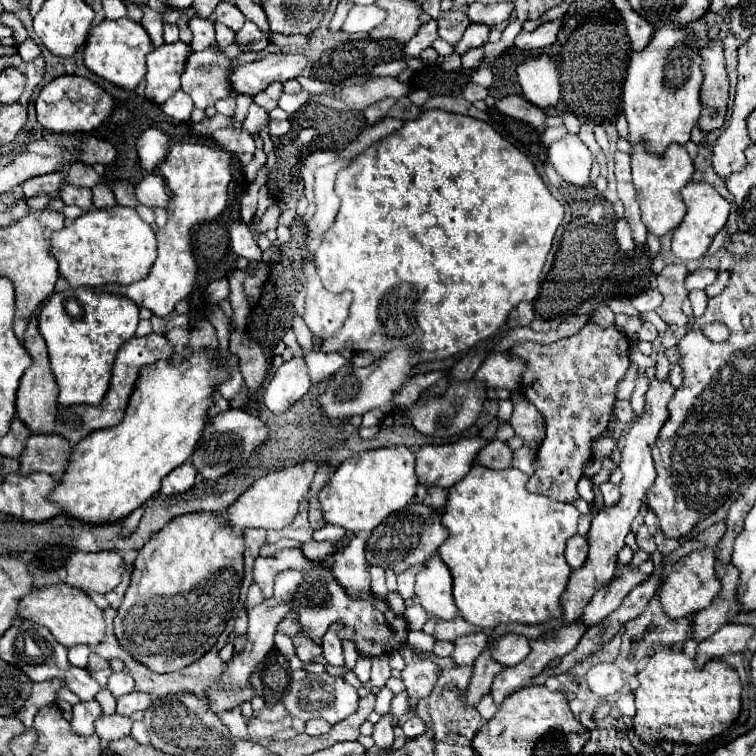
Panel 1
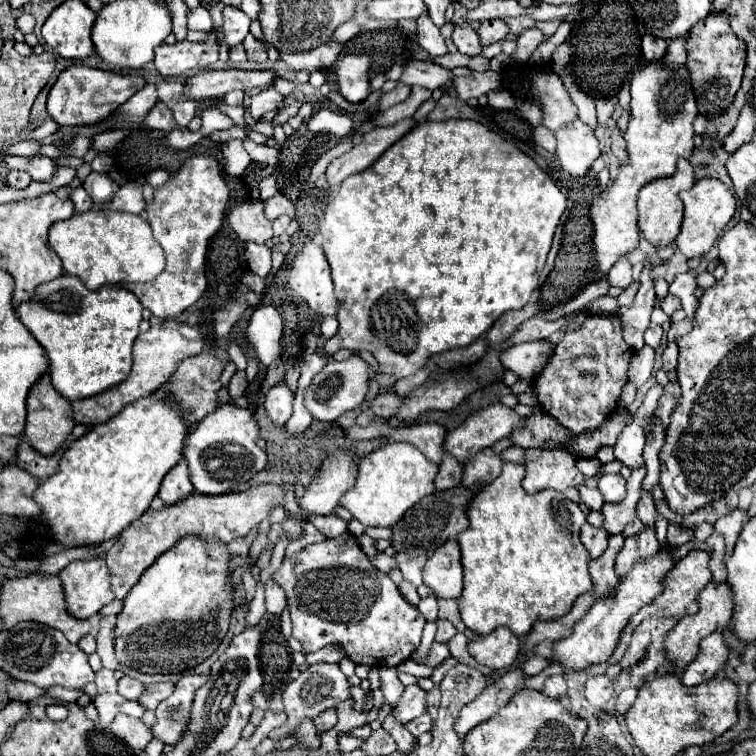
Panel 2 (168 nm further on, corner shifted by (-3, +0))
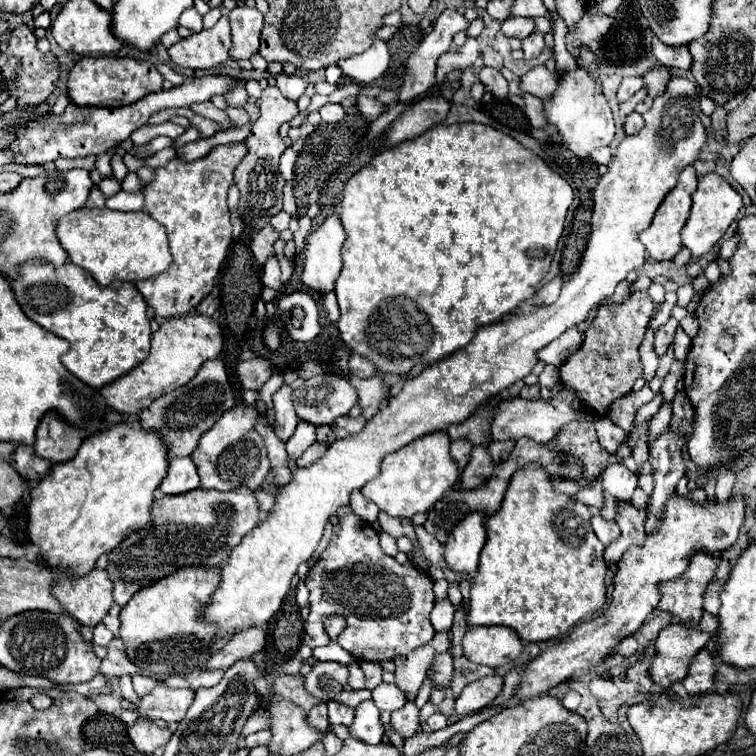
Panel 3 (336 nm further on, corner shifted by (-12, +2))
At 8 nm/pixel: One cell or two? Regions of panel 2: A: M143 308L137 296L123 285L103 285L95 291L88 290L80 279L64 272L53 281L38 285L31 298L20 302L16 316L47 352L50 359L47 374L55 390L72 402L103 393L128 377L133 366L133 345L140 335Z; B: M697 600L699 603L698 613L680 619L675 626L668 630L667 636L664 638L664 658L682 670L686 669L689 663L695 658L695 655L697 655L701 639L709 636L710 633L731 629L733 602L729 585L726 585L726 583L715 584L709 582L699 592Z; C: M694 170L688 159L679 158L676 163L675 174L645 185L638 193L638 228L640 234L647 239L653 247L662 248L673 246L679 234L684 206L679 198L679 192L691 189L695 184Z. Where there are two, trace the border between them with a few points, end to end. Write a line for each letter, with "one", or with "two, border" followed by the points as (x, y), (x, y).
A: one
B: one
C: one

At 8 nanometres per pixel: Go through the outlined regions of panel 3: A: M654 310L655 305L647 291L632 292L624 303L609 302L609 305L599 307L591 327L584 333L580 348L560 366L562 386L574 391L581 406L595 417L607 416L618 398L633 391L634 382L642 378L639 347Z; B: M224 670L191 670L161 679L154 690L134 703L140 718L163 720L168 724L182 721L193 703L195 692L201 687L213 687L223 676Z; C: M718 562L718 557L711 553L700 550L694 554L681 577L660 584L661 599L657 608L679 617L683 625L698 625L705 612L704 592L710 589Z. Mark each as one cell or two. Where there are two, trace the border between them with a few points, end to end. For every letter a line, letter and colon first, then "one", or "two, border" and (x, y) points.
A: one
B: two, border (160, 681), (169, 687), (191, 688), (194, 692)
C: one

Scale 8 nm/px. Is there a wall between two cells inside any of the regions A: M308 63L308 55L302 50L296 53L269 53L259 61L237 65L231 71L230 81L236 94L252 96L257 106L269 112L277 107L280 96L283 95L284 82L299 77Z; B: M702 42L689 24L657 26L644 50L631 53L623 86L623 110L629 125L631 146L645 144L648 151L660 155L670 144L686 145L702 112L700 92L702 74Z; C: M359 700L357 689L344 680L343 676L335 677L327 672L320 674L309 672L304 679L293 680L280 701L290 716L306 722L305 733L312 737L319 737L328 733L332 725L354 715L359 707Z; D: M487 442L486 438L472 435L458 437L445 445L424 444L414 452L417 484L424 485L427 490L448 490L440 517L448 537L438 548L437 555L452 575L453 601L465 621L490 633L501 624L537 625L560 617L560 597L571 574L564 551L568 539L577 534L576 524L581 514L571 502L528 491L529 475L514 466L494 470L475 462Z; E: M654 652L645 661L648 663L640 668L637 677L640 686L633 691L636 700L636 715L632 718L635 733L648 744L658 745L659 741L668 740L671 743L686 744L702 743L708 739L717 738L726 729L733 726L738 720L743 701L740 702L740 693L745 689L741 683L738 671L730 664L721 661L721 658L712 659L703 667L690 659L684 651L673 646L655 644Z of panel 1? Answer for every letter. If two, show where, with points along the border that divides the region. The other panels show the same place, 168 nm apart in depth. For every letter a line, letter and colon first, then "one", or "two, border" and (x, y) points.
A: two, border (283, 83), (278, 81), (272, 82), (252, 97)
B: one
C: two, border (306, 722), (311, 718), (322, 718), (331, 725)
D: two, border (474, 461), (469, 466), (467, 473), (448, 490)
E: one

